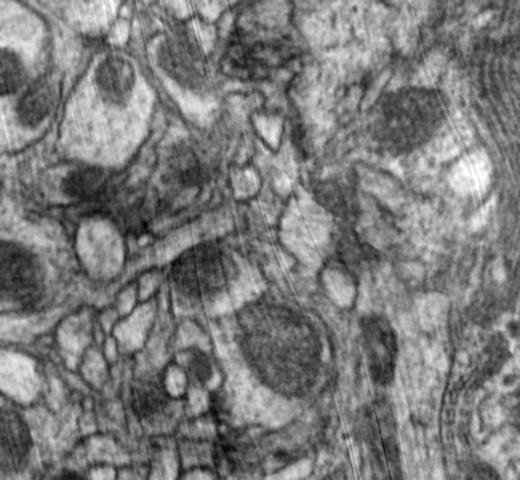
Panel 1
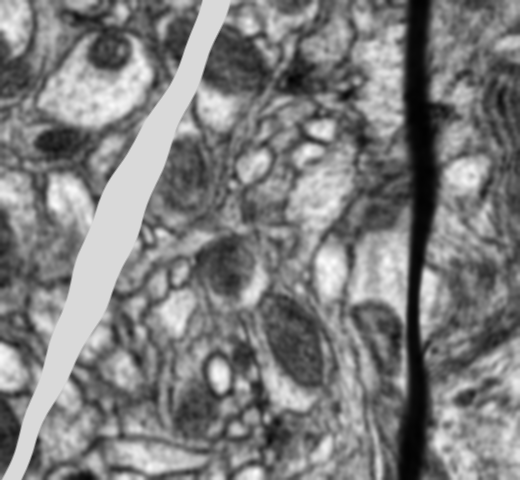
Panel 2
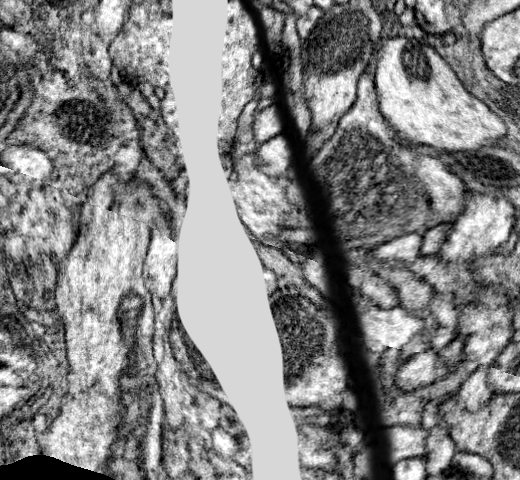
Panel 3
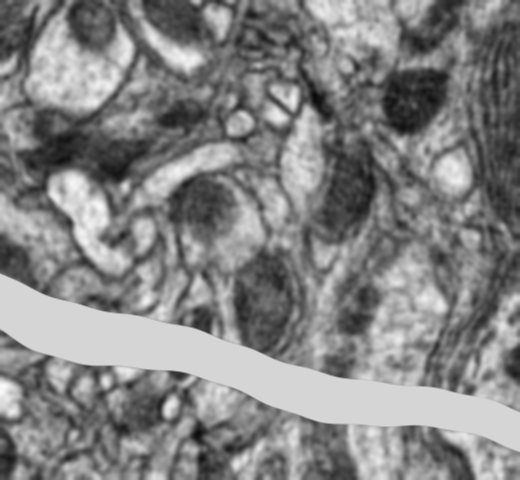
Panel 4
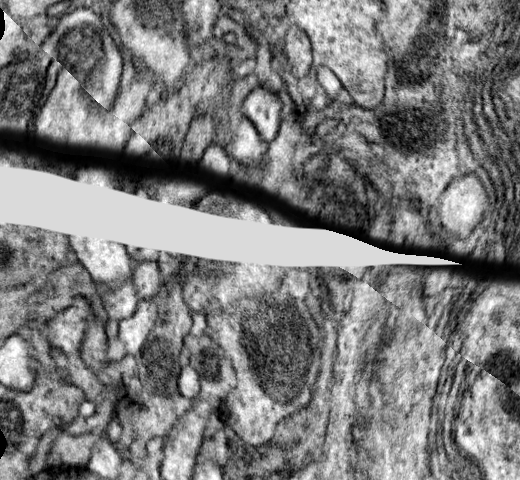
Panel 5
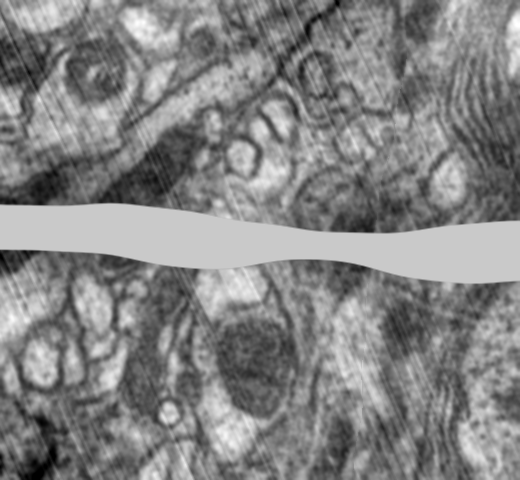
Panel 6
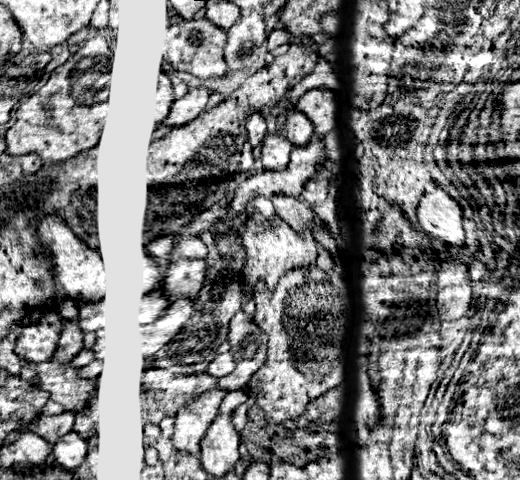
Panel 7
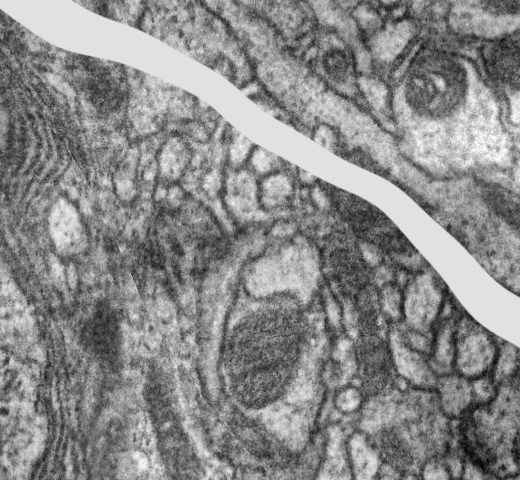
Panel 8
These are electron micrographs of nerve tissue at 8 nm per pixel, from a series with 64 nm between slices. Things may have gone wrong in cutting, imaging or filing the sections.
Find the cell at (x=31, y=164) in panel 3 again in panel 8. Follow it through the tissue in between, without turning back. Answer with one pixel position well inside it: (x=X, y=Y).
(x=68, y=234)

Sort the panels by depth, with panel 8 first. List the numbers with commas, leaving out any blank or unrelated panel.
8, 6, 7, 5, 4, 1, 2, 3

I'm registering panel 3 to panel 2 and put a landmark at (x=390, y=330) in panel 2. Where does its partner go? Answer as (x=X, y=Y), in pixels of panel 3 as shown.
(x=121, y=316)

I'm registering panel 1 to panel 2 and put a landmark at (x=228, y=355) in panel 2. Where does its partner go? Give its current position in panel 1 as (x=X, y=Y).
(x=185, y=364)

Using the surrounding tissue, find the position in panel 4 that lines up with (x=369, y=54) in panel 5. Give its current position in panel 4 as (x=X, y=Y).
(x=385, y=30)

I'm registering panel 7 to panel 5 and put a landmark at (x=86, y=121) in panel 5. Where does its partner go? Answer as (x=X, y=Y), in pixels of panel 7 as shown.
(x=72, y=107)

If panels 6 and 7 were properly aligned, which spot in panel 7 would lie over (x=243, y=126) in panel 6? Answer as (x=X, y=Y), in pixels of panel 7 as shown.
(x=279, y=124)

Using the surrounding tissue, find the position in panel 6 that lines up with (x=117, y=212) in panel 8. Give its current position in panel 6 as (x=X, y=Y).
(x=406, y=147)

